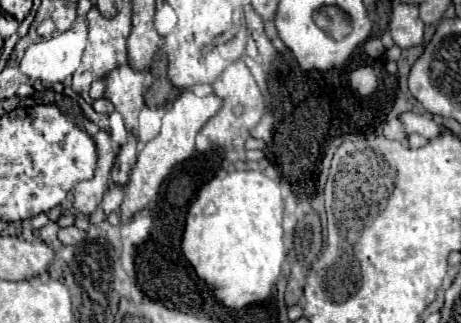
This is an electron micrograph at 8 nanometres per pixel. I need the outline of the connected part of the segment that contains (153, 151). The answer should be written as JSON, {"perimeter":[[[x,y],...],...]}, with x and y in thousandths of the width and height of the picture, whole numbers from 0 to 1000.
{"perimeter":[[[399,279],[382,303],[373,334],[364,334],[356,347],[347,409],[325,440],[317,440],[317,452],[299,477],[299,502],[295,502],[286,539],[282,539],[282,563],[269,576],[269,601],[273,607],[269,607],[265,663],[260,663],[265,687],[273,687],[282,669],[291,669],[312,638],[321,638],[321,625],[343,607],[347,570],[369,539],[369,526],[386,502],[395,502],[408,483],[416,483],[416,471],[421,471],[421,427],[425,427],[430,402],[451,378],[456,359],[464,359],[473,347],[473,334],[477,334],[477,310],[464,291],[456,291],[447,303],[430,303],[412,279]]]}

